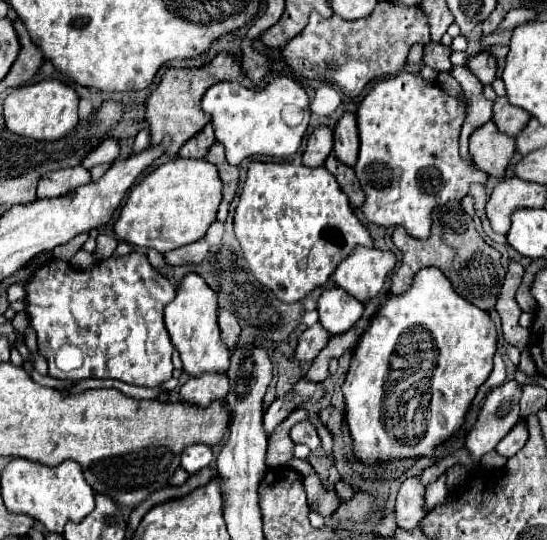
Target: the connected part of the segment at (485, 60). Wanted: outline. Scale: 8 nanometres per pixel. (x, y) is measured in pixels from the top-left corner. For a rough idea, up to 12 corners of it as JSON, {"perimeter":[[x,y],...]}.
{"perimeter":[[481,51],[469,59],[469,69],[483,85],[495,79],[496,59]]}

